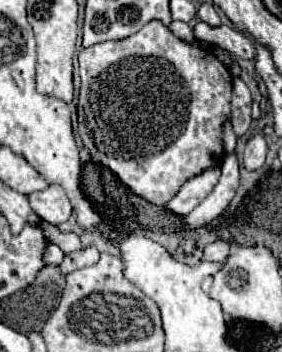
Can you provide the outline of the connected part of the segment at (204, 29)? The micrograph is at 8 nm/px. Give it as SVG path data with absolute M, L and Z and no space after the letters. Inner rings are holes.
M198 21L192 31L194 31L194 37L198 41L218 45L218 47L230 51L238 59L254 59L254 55L256 55L254 43L250 41L250 37L244 35L242 31L238 31L238 29L228 27L228 25L212 27L212 25L204 23L204 21Z

